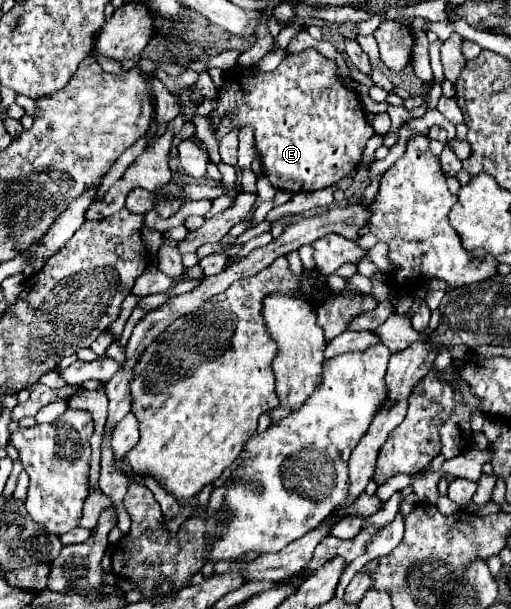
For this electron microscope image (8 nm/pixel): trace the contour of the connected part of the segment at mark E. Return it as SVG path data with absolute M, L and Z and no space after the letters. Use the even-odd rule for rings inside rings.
M316 49L288 55L274 71L260 75L254 75L250 69L246 73L246 69L234 67L218 91L218 107L208 119L216 129L216 139L222 139L234 127L252 125L256 133L256 147L264 163L264 175L276 189L290 193L320 191L352 173L362 159L366 141L374 135L374 129L368 125L366 113L360 107L358 95L346 89L342 79L336 75L336 63L322 57Z

